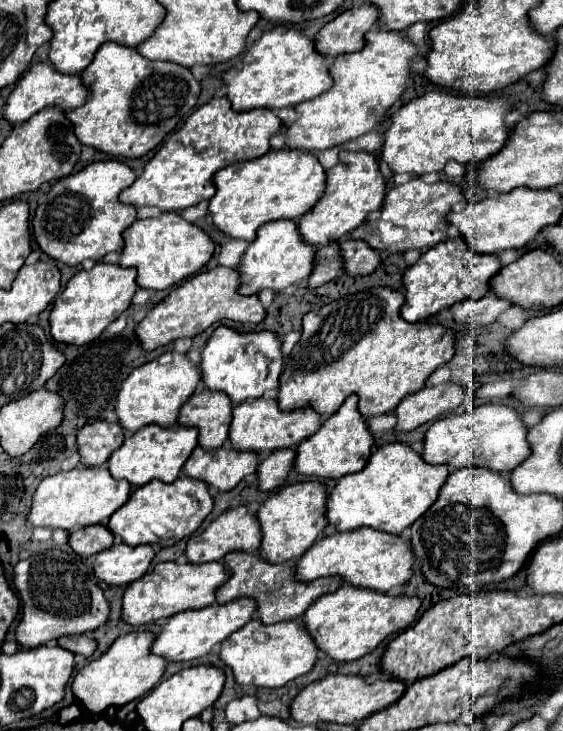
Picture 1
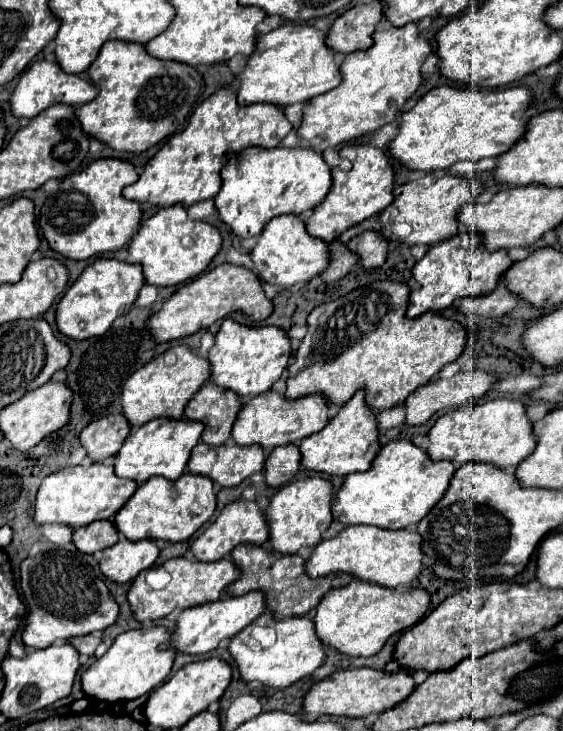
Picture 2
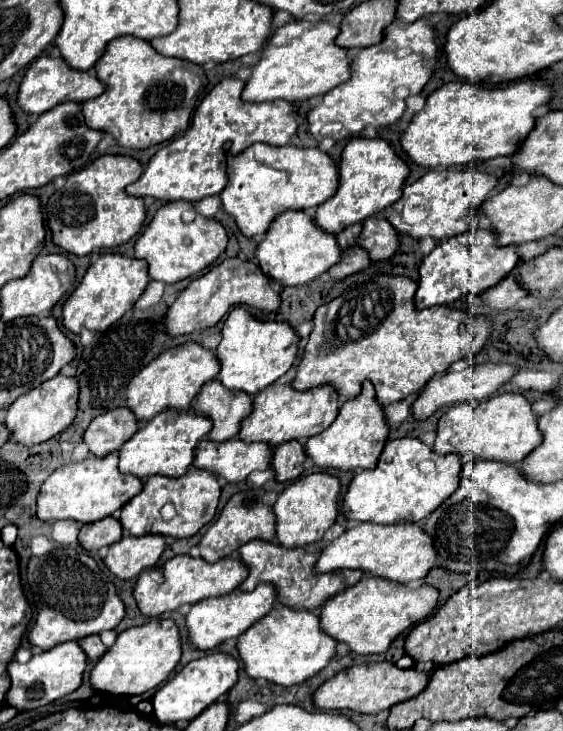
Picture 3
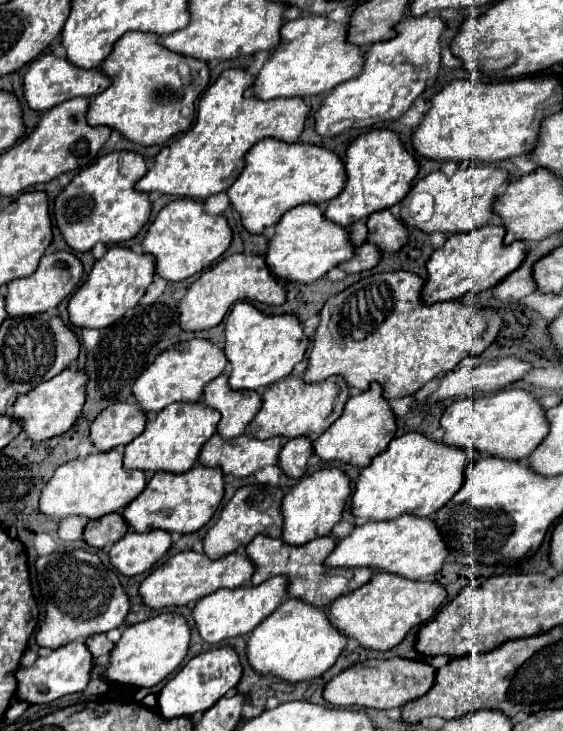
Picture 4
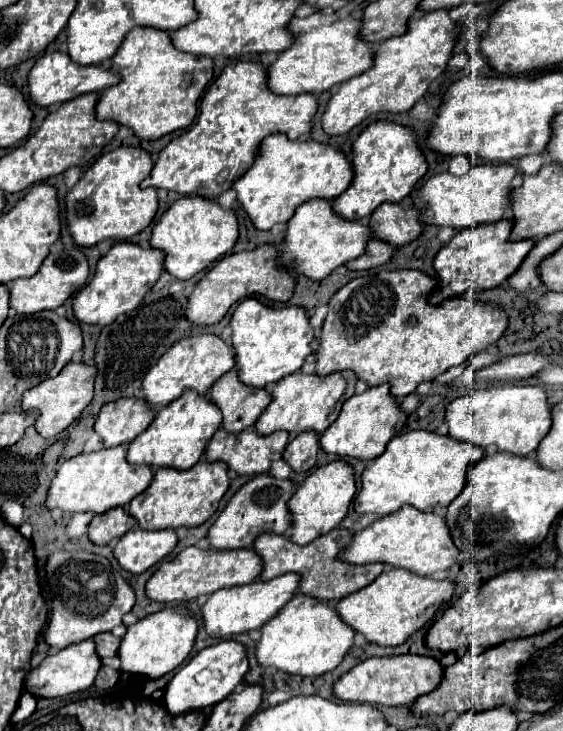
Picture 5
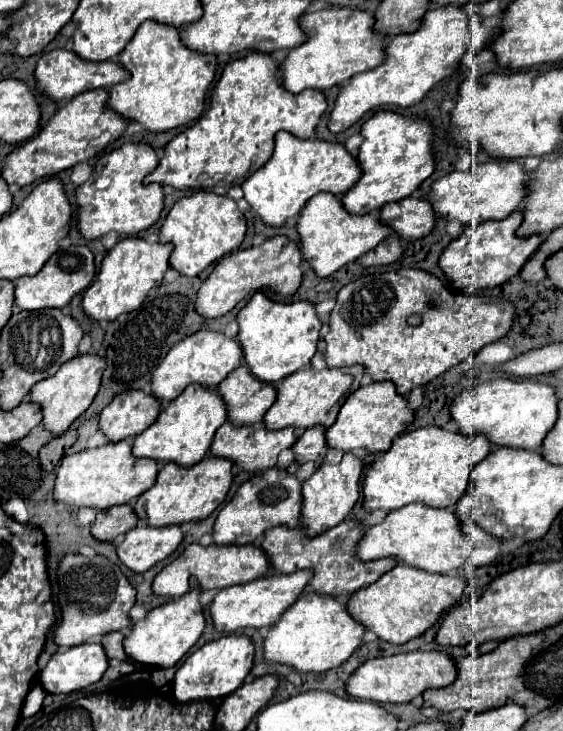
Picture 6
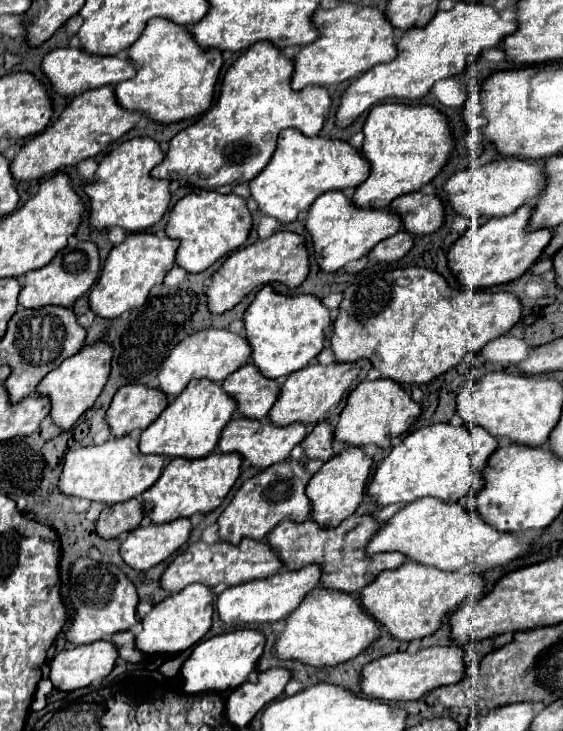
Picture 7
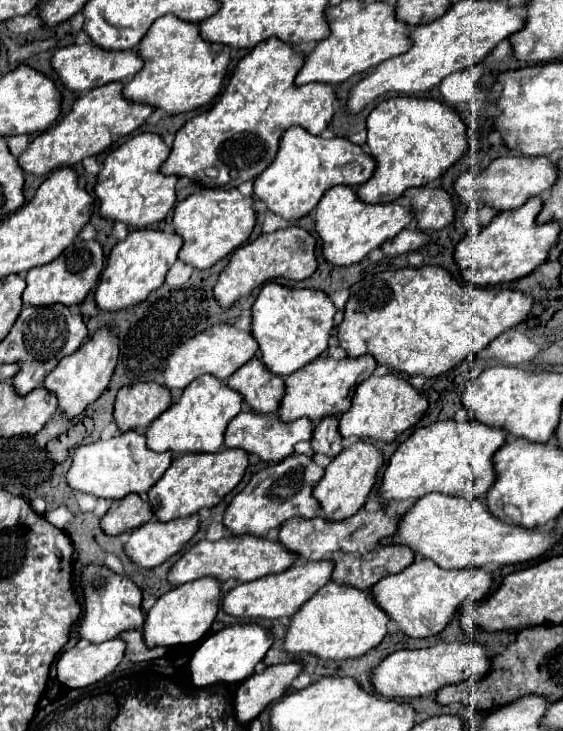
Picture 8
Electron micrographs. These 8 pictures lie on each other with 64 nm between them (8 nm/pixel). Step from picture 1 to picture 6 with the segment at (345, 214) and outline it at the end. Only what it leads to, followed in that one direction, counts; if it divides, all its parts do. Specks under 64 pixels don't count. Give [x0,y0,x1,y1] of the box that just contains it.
[342,112,434,214]

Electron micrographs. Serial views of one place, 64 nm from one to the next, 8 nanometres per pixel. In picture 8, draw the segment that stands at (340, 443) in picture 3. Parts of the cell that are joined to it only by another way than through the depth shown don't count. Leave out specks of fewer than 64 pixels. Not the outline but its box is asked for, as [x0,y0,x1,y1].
[338,374,428,442]

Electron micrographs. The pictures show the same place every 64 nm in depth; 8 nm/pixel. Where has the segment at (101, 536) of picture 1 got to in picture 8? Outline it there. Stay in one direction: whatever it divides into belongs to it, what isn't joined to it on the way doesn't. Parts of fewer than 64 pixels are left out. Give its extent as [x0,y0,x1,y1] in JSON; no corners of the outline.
[100,494,152,536]

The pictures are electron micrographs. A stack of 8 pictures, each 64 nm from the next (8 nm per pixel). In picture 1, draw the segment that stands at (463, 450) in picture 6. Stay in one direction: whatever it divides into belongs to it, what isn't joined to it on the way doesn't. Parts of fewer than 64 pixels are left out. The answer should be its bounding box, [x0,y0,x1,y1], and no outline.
[326,444,450,534]

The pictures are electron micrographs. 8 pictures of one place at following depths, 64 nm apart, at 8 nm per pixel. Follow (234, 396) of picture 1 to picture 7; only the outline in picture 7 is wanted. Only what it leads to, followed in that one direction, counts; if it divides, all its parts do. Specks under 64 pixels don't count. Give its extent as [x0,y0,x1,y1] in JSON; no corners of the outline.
[244,286,330,380]

